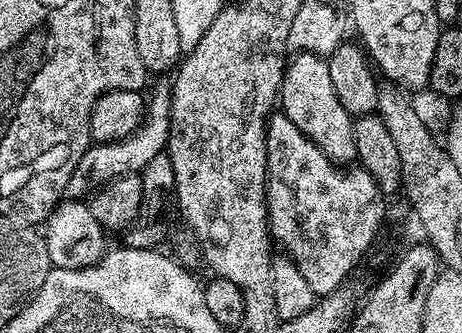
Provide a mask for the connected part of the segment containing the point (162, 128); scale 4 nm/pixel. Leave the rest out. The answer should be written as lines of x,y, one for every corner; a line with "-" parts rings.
169,85
158,86
151,94
148,94
146,116
136,133
129,134
127,138
119,142
100,142
86,149
84,156
80,156
72,172
70,183
66,185
66,194
71,199
81,199
113,178
141,174
148,160
152,160
152,156
163,153
167,149
170,140
170,91

